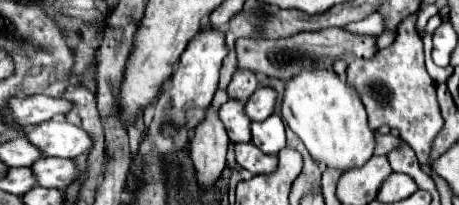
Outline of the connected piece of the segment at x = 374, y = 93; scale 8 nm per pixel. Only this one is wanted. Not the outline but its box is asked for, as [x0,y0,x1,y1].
[347,16,443,164]

